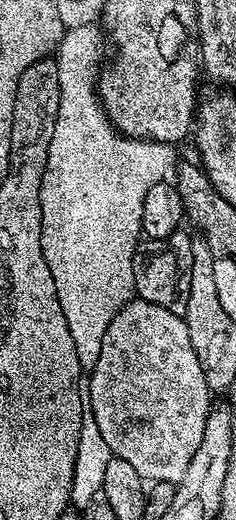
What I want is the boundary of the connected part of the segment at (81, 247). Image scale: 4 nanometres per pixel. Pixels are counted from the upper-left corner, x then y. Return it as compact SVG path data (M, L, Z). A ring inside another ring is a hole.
M99 24L74 27L67 30L64 38L60 40L54 54L54 60L58 67L58 119L54 123L54 139L50 139L50 155L46 159L46 171L42 175L42 187L40 188L42 255L46 255L46 267L50 267L50 275L54 275L54 287L58 291L58 299L62 303L62 315L66 315L66 327L70 327L70 335L74 339L74 351L78 351L78 363L81 370L84 371L91 371L98 363L98 354L102 351L102 335L106 335L106 327L110 327L114 315L127 301L136 297L134 275L138 272L136 244L142 241L140 228L142 199L146 197L146 191L150 191L150 187L154 187L154 183L165 180L173 172L174 164L178 159L178 156L176 157L177 150L173 146L157 141L143 141L137 137L126 137L108 122L108 114L100 106L98 96L98 74L102 68L102 62L105 60L104 45L106 49L106 34Z

